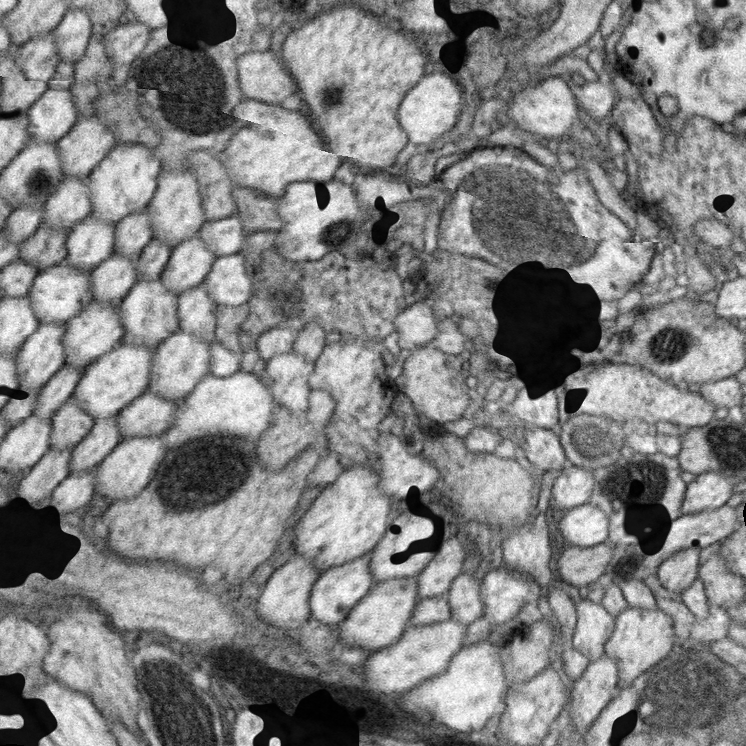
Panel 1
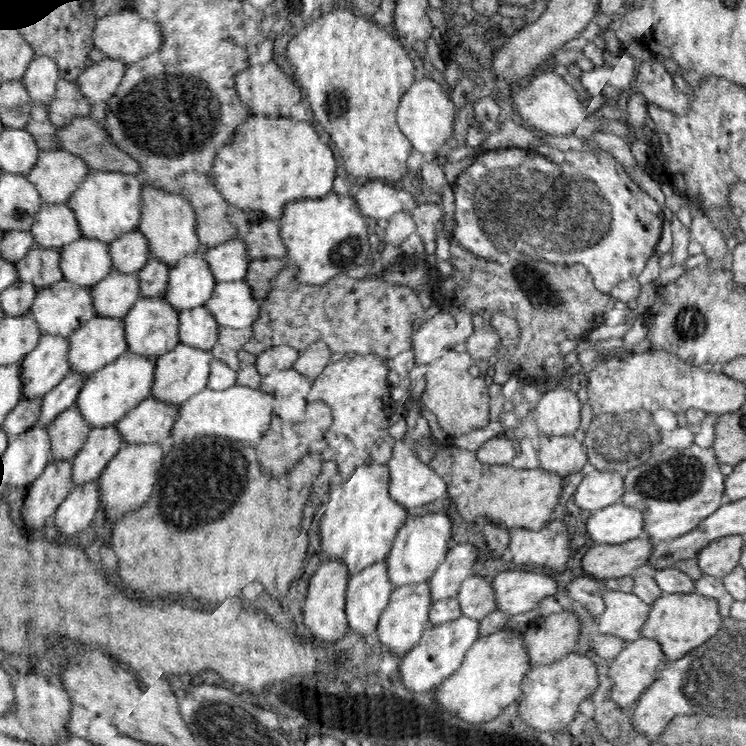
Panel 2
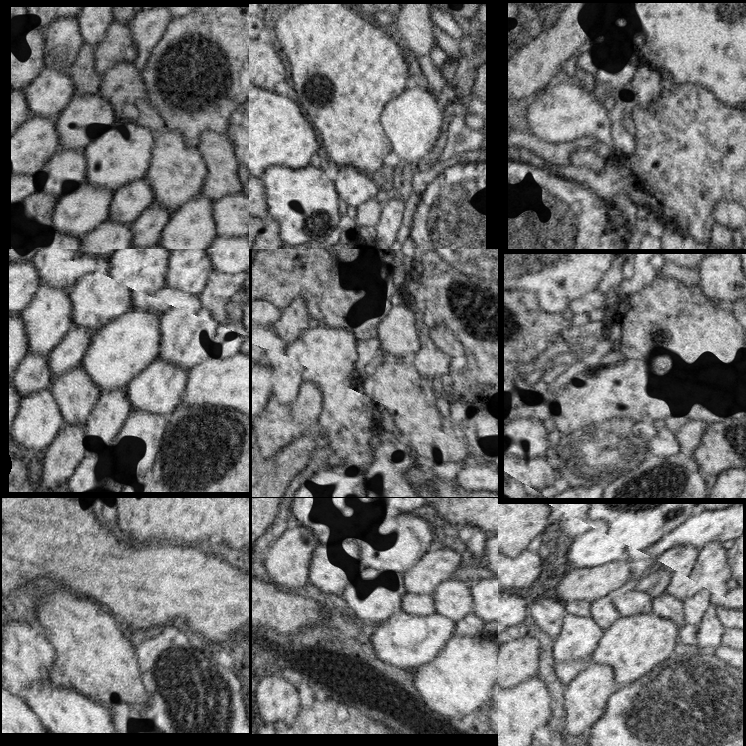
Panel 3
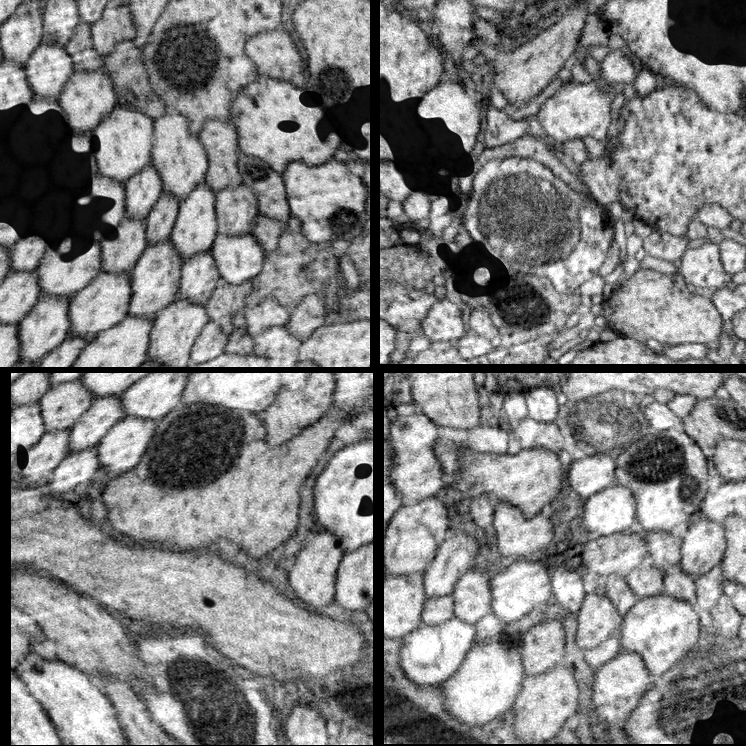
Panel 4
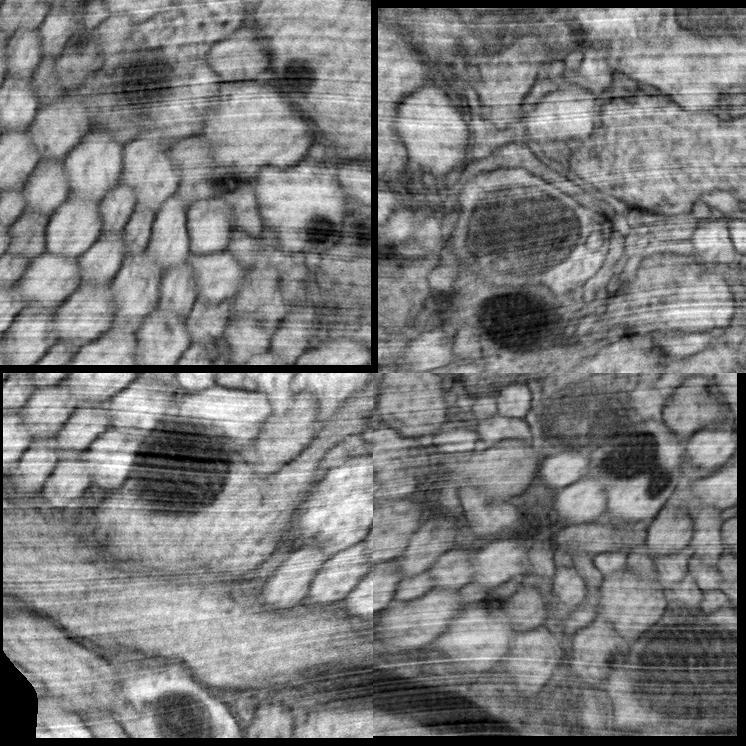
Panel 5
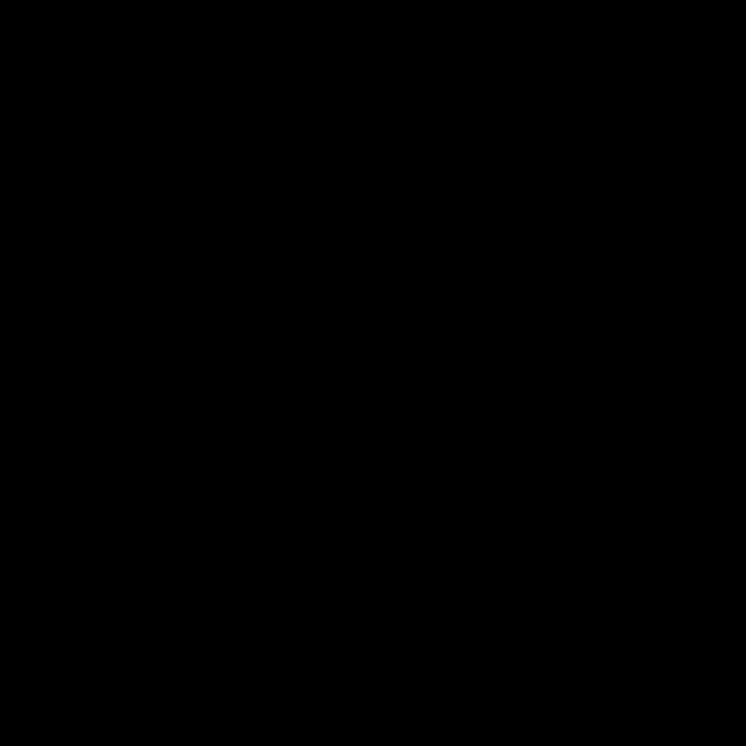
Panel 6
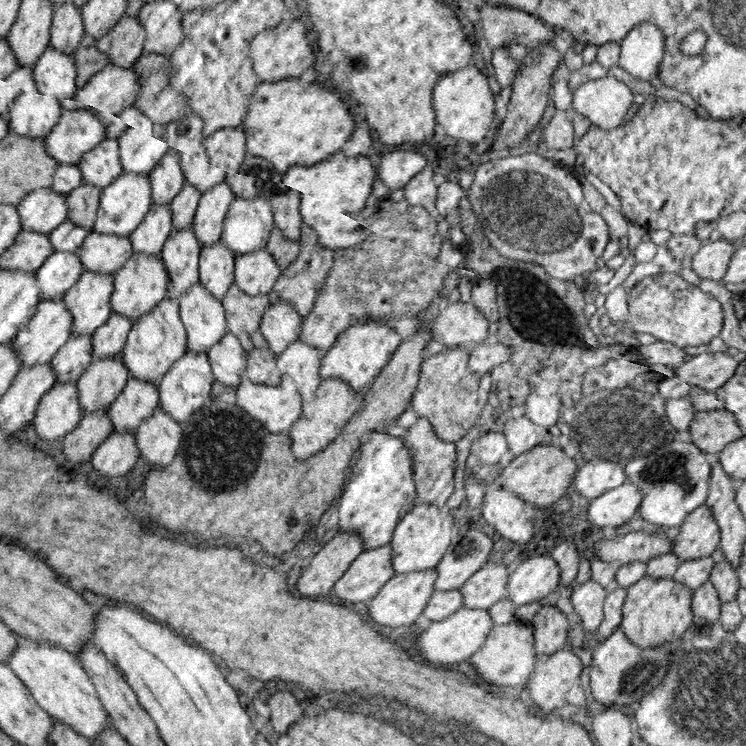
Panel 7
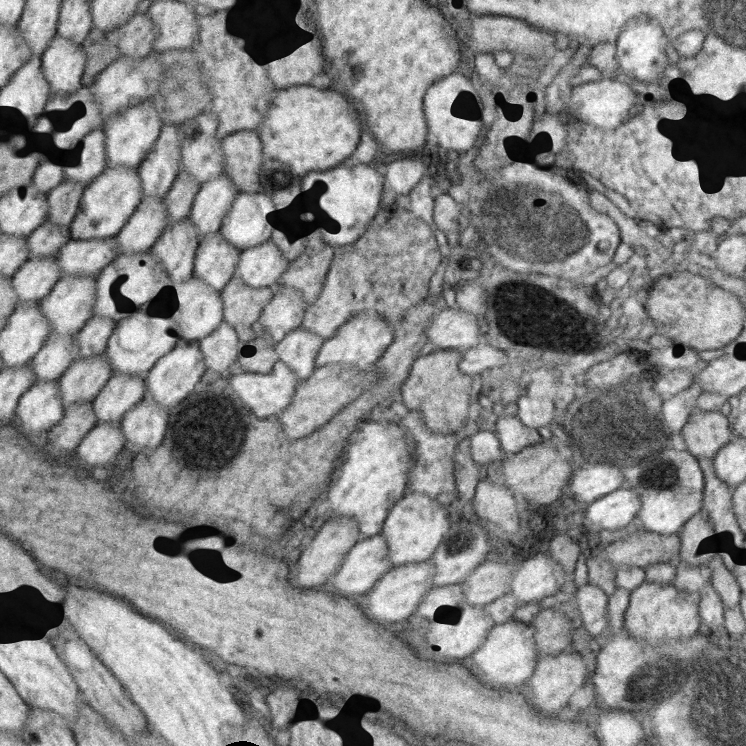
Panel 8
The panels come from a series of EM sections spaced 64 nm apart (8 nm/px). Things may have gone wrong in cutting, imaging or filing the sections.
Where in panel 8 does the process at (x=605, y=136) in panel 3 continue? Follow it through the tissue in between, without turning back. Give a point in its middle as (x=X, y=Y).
(x=606, y=103)

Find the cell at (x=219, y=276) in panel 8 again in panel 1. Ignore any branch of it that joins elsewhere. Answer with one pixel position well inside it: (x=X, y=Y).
(x=196, y=310)

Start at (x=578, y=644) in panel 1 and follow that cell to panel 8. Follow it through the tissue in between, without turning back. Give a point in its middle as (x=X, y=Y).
(x=593, y=600)

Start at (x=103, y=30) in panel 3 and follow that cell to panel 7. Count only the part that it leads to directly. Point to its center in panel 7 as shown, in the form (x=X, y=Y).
(x=109, y=3)

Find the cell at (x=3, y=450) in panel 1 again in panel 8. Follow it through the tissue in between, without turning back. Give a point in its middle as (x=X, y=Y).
(x=42, y=407)

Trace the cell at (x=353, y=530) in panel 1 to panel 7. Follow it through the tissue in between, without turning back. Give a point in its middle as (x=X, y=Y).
(x=381, y=490)

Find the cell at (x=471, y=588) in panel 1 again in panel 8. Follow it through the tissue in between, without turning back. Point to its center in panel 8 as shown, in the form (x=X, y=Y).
(x=494, y=579)

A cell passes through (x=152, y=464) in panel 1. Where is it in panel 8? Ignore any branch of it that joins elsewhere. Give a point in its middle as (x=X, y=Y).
(x=146, y=425)

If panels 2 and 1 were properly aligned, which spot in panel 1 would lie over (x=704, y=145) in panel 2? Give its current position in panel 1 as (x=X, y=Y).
(x=680, y=180)

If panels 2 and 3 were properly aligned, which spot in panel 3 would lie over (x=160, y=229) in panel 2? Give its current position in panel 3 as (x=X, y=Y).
(x=162, y=185)

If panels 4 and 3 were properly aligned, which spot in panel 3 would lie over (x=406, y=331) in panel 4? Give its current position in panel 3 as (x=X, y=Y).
(x=370, y=339)

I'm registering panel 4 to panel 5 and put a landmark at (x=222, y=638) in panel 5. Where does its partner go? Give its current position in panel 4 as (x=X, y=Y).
(x=255, y=619)

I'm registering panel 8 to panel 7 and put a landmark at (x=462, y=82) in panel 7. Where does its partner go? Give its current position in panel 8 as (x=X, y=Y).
(x=447, y=90)

